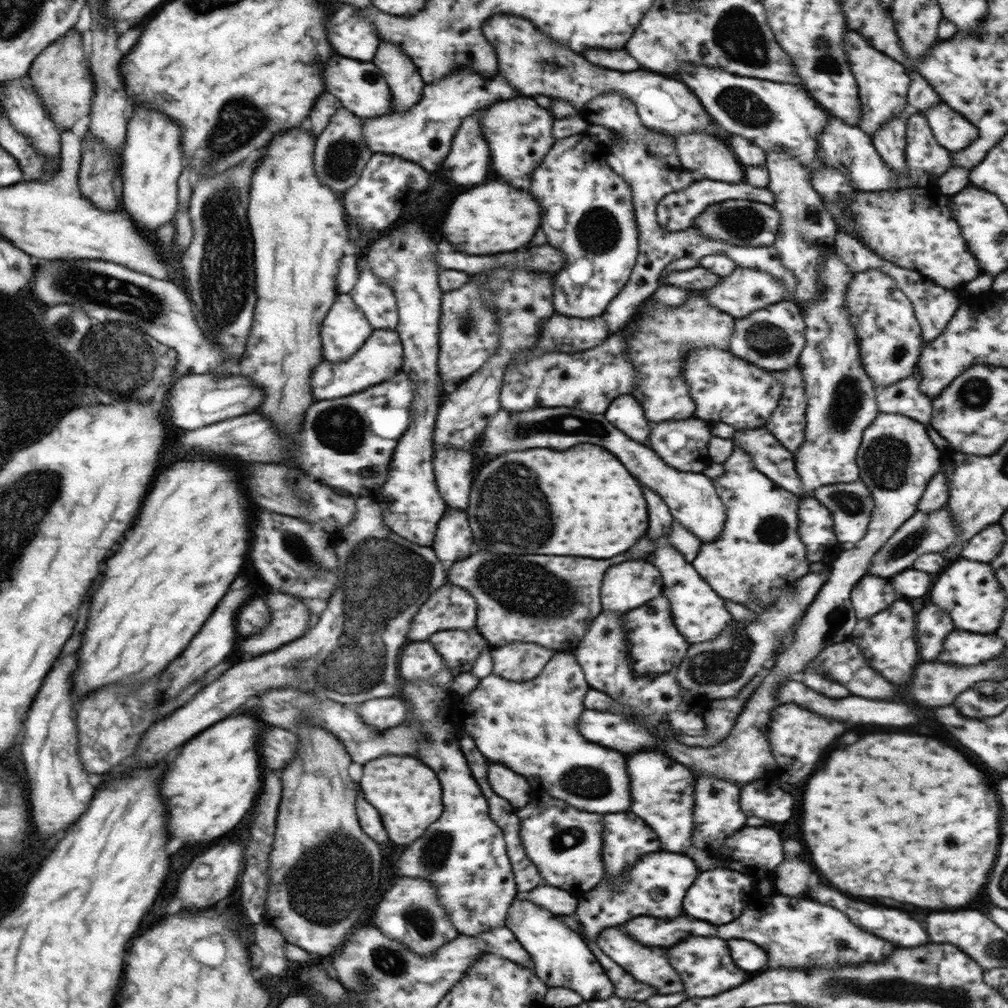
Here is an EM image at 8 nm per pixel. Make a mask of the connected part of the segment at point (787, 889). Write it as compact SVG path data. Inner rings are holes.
M784 860L776 872L774 872L774 886L778 894L784 896L800 896L804 894L804 888L808 888L810 884L810 876L812 876L812 868L810 864L806 864L804 860Z

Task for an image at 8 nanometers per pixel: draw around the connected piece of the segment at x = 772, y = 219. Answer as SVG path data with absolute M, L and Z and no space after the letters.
M732 199L708 204L696 216L693 227L698 228L709 240L718 240L738 247L758 247L776 243L777 229L780 228L780 224L780 211L769 204L746 199Z

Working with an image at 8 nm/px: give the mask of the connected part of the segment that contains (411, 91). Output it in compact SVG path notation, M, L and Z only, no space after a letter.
M382 42L374 64L384 72L392 90L391 114L408 111L420 101L425 83L406 52L392 42Z

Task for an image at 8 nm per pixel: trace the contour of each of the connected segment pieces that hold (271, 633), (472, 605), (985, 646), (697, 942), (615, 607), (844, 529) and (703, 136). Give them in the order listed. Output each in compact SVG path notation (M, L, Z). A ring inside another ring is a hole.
M270 594L266 604L272 608L272 622L264 632L254 634L244 642L240 640L238 656L244 661L300 639L306 628L312 626L312 610L296 597Z
M448 582L434 592L420 608L418 616L411 619L412 628L408 628L410 640L428 640L438 630L468 630L476 624L476 602L470 592Z
M954 630L944 640L944 652L940 652L938 662L956 664L956 666L976 666L986 660L1000 656L1004 640L994 634L976 634Z
M692 938L686 940L684 944L678 944L674 948L670 948L670 960L672 966L676 968L676 972L682 976L684 980L684 990L688 998L708 998L708 996L718 996L726 990L738 988L744 982L748 982L752 976L744 970L740 970L730 952L728 952L728 942L720 940L720 938Z
M624 562L608 568L602 584L602 611L628 612L662 593L661 572L648 562Z
M862 481L828 484L818 488L812 498L822 503L834 519L834 533L840 544L857 543L866 536L876 508L873 493Z
M654 130L652 133L658 133L658 135L664 136L664 138L666 138L666 145L668 142L674 143L676 153L678 153L678 157L680 157L680 163L691 171L697 171L701 178L728 184L740 184L745 182L744 168L742 168L739 159L729 146L725 145L716 138L716 136L710 136L708 132L700 132L700 130L688 132L688 134L676 135L667 135L664 132L658 132L658 130Z

